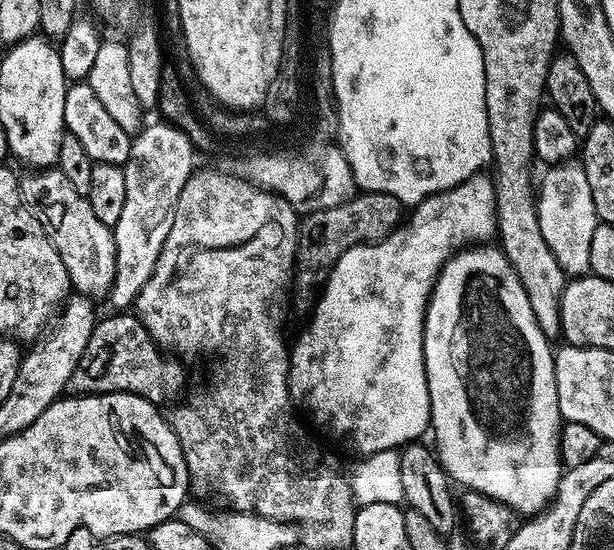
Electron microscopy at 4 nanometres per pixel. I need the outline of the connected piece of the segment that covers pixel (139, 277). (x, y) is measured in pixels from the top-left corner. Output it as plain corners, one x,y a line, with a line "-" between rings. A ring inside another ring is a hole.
165,122
147,123
130,141
130,157
124,166
124,210
112,229
116,246
116,278
110,287
111,309
126,310
144,290
144,282
156,270
156,258
164,250
176,202
196,171
196,149
176,126

